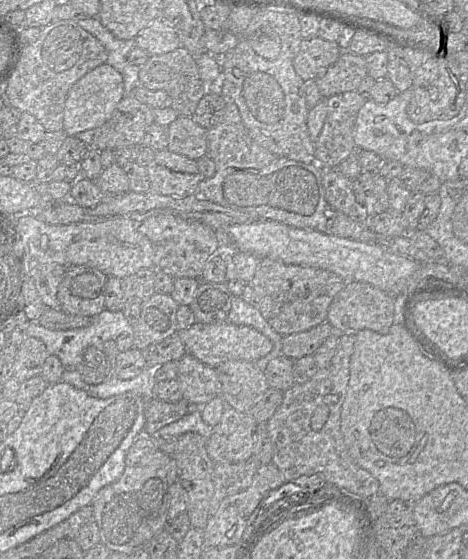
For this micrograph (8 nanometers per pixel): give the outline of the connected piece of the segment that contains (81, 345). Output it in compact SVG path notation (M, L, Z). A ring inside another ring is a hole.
M104 309L98 315L92 317L90 325L77 329L53 330L40 325L38 322L30 322L24 334L41 340L49 354L58 357L64 368L77 368L83 360L83 354L87 347L102 347L108 340L116 340L122 334L133 334L133 326L127 321L122 311L110 311Z

